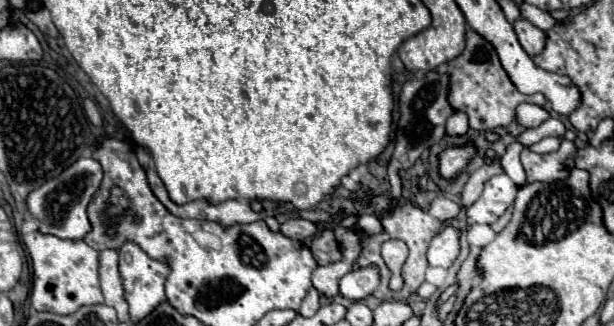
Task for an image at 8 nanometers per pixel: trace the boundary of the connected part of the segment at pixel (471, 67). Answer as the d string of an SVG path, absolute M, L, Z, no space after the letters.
M472 29L466 31L466 49L462 51L462 55L446 63L442 71L448 73L450 79L450 89L448 89L450 107L454 111L466 113L470 127L476 131L494 131L500 127L508 127L514 121L514 109L524 101L546 107L546 97L542 93L524 95L514 87L508 73L500 65L496 49Z

